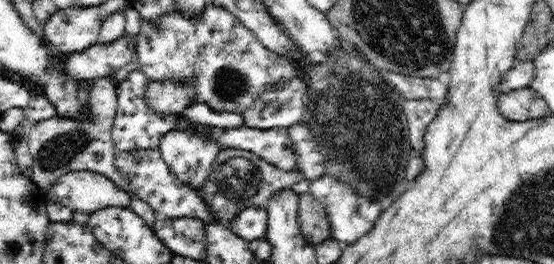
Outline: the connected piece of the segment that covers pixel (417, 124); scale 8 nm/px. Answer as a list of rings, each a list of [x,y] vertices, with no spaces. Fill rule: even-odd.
[[[403,100],[403,113],[407,117],[409,143],[418,153],[424,148],[424,133],[431,121],[435,120],[437,112],[444,104],[442,100]]]

